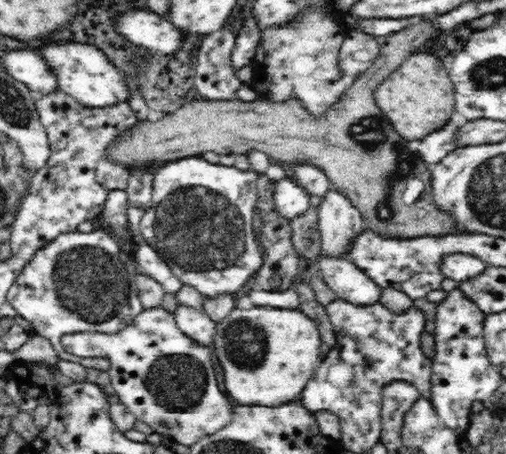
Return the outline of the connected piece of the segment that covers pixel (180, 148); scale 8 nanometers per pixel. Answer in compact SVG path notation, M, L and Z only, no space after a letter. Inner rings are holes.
M421 17L413 25L403 30L376 37L379 54L372 68L361 73L353 86L331 104L320 118L312 118L302 106L302 101L262 100L245 102L237 100L212 101L192 100L178 107L173 114L157 122L138 122L136 127L123 132L107 148L110 161L124 166L149 166L163 160L188 158L203 152L215 152L220 156L227 154L248 155L249 152L263 152L274 162L287 167L309 164L323 172L332 188L345 195L364 219L366 230L389 238L419 238L467 232L461 230L449 213L442 212L434 204L431 190L429 165L421 162L417 152L409 151L409 140L403 138L379 108L374 90L409 55L412 55L425 40L435 32L431 17ZM411 178L421 178L427 186L427 208L423 206L423 232L403 232L415 230L409 224L417 224L417 210L423 200L413 206L403 202L403 192Z

